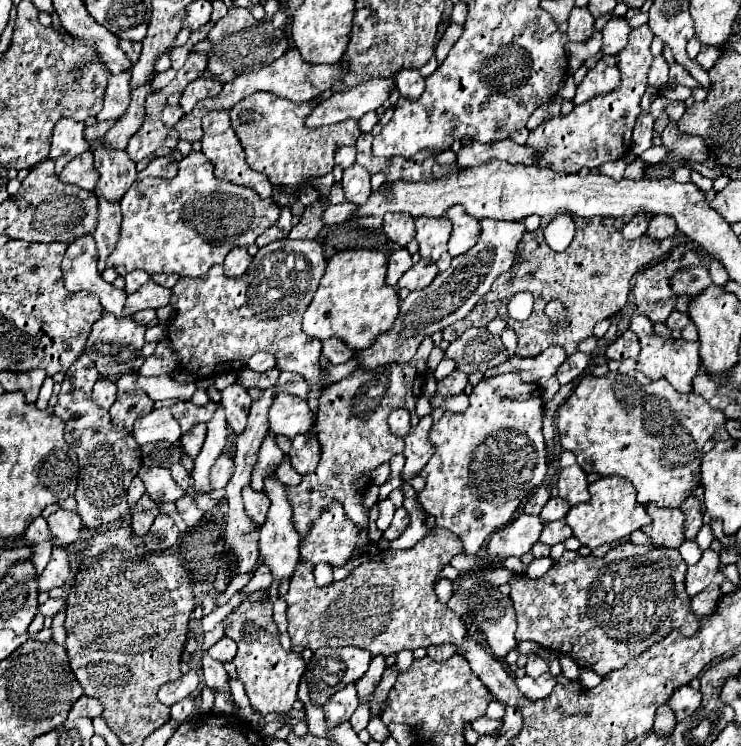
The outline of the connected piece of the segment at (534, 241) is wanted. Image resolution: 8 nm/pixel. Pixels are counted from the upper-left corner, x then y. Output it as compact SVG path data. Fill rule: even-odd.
M543 218L539 230L524 234L517 248L515 266L511 266L511 270L507 270L493 282L491 290L483 296L483 302L479 302L479 306L475 306L475 310L471 310L471 314L467 314L463 322L455 322L447 330L443 330L443 340L453 342L467 328L487 326L491 320L503 318L507 326L517 332L517 356L531 358L541 354L549 346L561 346L565 348L567 356L571 356L579 350L579 344L585 338L593 336L593 326L599 320L611 318L625 306L633 274L645 264L665 258L673 248L673 238L651 240L643 236L639 240L625 240L615 226L605 226L601 218L589 218L575 222L577 232L573 242L565 252L555 252L549 248L543 236L547 224L549 218ZM519 292L531 292L535 296L533 314L525 322L517 322L507 316L507 302ZM553 298L561 300L567 308L567 318L561 326L551 326L543 312L545 304Z

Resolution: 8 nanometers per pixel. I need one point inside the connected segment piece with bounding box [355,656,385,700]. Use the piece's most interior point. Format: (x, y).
(366, 686)

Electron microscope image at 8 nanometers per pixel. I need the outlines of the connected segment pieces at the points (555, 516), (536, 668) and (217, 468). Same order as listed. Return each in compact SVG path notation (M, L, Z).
M549 498L547 504L543 506L539 518L547 524L547 522L551 522L551 520L561 520L561 518L565 518L567 512L569 512L569 504L567 504L567 502L563 502L561 498Z
M529 654L529 660L525 664L525 670L529 676L541 676L543 672L549 670L549 666L545 664L545 660L539 660L537 654Z
M229 454L219 456L215 466L211 468L211 474L209 474L211 486L213 488L225 488L229 478L231 478L231 474L233 474L233 458Z

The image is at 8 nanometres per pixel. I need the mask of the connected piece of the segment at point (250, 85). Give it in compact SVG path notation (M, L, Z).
M291 48L291 50L287 50L287 54L277 58L267 68L253 72L253 74L247 74L247 76L239 76L233 84L225 84L219 96L203 100L203 108L205 110L219 110L219 108L231 110L231 106L235 106L239 100L243 100L245 96L259 92L259 90L273 92L273 94L287 98L287 100L293 100L293 102L305 102L305 100L311 100L317 94L329 90L335 80L343 80L343 62L337 62L335 66L309 66L307 62L303 62L299 50Z

